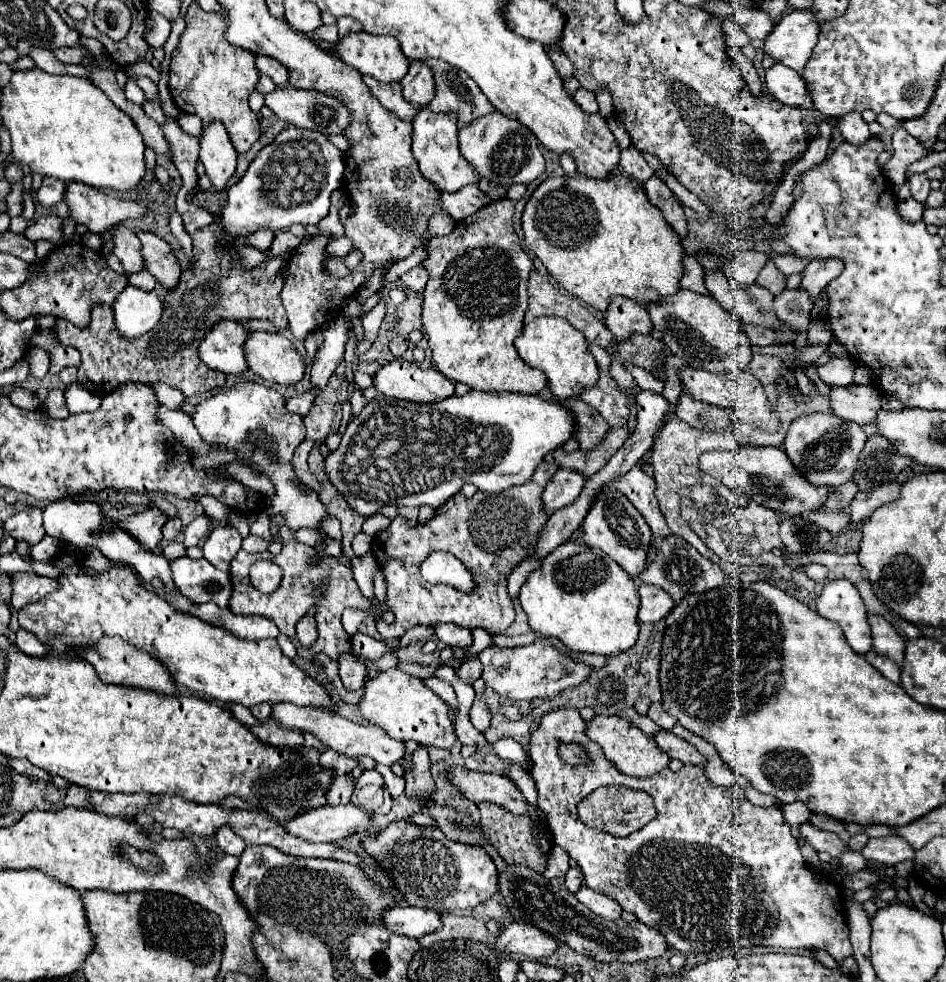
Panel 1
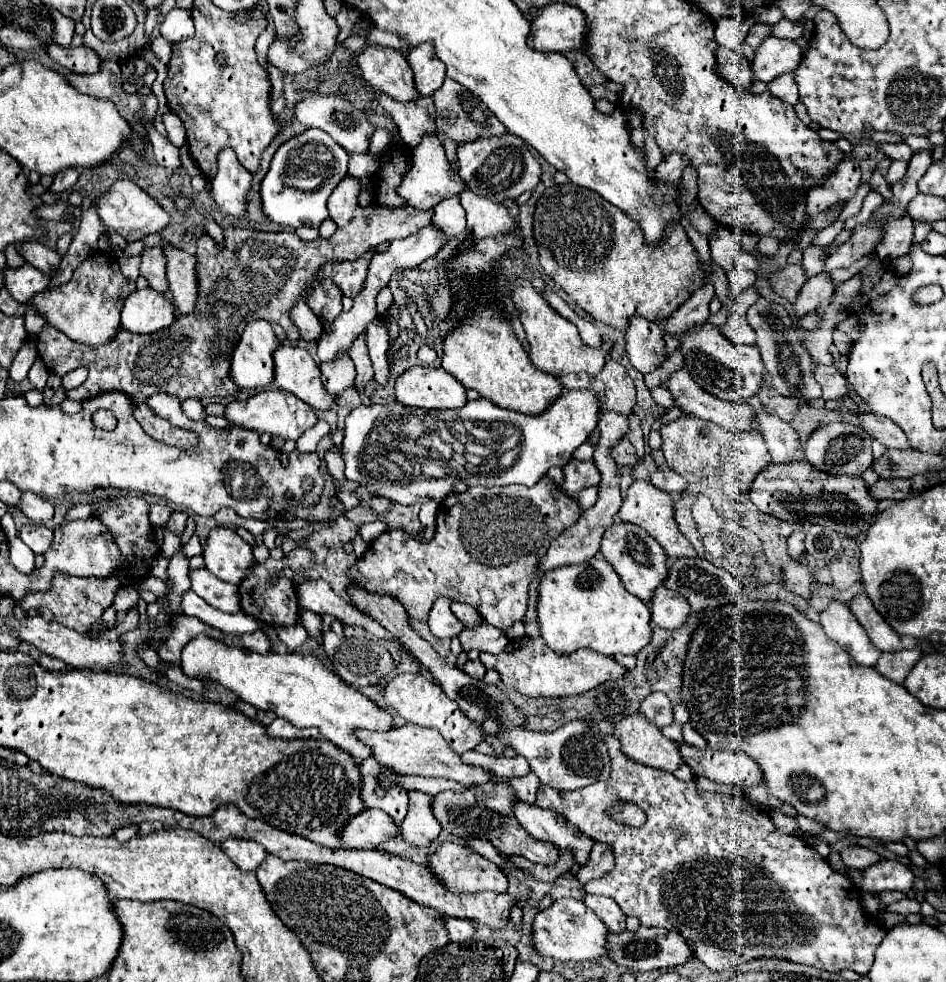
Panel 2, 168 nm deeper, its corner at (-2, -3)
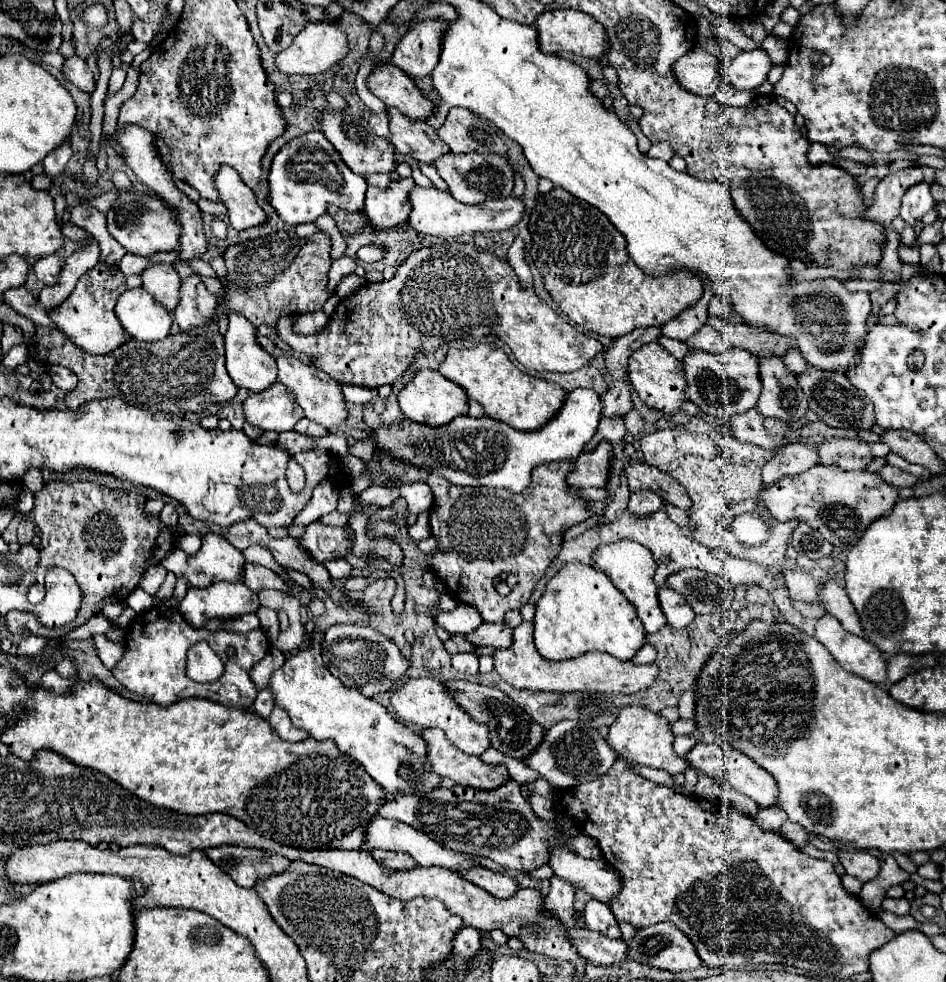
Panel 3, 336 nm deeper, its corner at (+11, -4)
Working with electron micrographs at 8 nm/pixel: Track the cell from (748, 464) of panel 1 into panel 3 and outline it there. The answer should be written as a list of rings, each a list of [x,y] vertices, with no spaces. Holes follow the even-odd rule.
[[[816,466],[800,476],[790,476],[790,478],[778,480],[776,484],[772,484],[772,488],[764,488],[762,496],[760,496],[760,504],[766,506],[776,520],[792,520],[794,518],[798,522],[806,522],[814,530],[818,530],[832,546],[836,546],[840,550],[852,548],[864,536],[870,522],[886,516],[894,508],[896,502],[898,502],[898,488],[880,480],[878,474],[868,472],[868,470],[846,472],[836,466],[834,468],[832,466]]]

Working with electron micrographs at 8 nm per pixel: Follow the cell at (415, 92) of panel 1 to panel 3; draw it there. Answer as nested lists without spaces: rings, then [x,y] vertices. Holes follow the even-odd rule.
[[[442,18],[418,22],[396,46],[392,62],[412,78],[422,78],[430,74],[438,64],[442,36],[448,24],[450,22]]]

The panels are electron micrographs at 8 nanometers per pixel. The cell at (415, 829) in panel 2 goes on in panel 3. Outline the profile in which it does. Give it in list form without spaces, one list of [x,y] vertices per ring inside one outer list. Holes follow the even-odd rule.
[[[374,848],[370,850],[372,858],[386,870],[394,870],[394,872],[402,872],[402,870],[412,870],[416,868],[416,860],[412,860],[410,856],[404,856],[404,854],[396,854],[396,852],[388,852],[388,850],[380,850],[380,848]]]

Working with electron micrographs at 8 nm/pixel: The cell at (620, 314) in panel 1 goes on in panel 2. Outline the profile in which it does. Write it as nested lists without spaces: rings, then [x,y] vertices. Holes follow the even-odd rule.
[[[631,317],[625,331],[625,351],[631,365],[643,375],[665,361],[665,341],[659,325],[643,317]]]

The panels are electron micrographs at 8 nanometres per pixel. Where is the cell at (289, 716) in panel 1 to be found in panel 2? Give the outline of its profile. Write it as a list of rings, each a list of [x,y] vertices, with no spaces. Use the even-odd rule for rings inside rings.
[[[407,723],[403,727],[391,727],[389,731],[353,731],[353,733],[363,745],[371,747],[371,755],[379,765],[389,767],[395,773],[421,775],[421,777],[445,777],[463,785],[483,785],[489,781],[489,771],[481,767],[465,765],[461,757],[433,729]]]

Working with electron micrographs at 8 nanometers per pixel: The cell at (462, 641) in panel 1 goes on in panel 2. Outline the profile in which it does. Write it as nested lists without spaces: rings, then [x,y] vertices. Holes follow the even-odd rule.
[[[481,623],[475,629],[463,629],[459,635],[461,647],[463,651],[489,651],[489,653],[501,653],[505,649],[505,645],[509,643],[509,639],[505,637],[505,633],[501,633],[501,629],[491,627],[487,623]]]

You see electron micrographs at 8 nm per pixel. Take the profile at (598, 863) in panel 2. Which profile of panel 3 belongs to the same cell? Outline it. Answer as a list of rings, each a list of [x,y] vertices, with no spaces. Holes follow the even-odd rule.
[[[510,780],[510,784],[502,784],[500,788],[496,788],[496,792],[452,786],[436,788],[436,792],[428,792],[428,796],[388,796],[386,804],[382,804],[380,808],[380,816],[420,828],[444,848],[484,856],[504,868],[522,872],[530,872],[548,864],[550,850],[554,846],[568,846],[574,854],[588,860],[602,858],[600,846],[584,830],[576,830],[572,838],[564,840],[554,822],[540,820],[530,808],[530,802],[522,798],[520,784],[516,780]]]

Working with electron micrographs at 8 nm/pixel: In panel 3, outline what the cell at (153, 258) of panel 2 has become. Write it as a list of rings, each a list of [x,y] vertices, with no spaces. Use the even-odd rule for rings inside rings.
[[[154,264],[148,270],[144,270],[142,274],[144,280],[144,288],[168,310],[174,312],[180,300],[180,286],[182,280],[180,276],[172,270],[170,264]]]

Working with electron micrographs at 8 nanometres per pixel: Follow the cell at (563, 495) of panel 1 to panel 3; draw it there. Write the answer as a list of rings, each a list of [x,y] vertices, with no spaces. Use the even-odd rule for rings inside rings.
[[[600,442],[594,452],[582,452],[576,458],[576,468],[568,476],[568,482],[576,488],[604,488],[610,478],[610,462],[614,450],[610,442]]]

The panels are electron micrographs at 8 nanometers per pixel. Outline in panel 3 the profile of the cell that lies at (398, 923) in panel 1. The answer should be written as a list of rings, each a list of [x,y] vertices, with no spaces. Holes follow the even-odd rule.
[[[464,926],[454,940],[454,954],[464,956],[464,958],[472,958],[478,950],[482,948],[480,944],[480,932],[476,928]]]

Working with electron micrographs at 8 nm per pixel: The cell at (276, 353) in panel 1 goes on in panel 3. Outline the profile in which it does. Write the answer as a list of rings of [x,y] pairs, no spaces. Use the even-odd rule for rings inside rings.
[[[280,356],[276,360],[276,364],[278,364],[278,380],[288,390],[292,390],[294,400],[302,406],[308,420],[314,420],[330,430],[338,430],[346,422],[348,408],[346,408],[346,400],[342,394],[342,386],[336,380],[332,380],[324,370],[320,370],[316,366],[308,366],[292,356]]]

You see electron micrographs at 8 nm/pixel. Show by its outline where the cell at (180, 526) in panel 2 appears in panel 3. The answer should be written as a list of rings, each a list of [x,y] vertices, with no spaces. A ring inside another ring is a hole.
[[[166,504],[160,512],[160,520],[164,520],[164,524],[168,524],[170,528],[174,528],[178,524],[178,510],[174,504]]]

